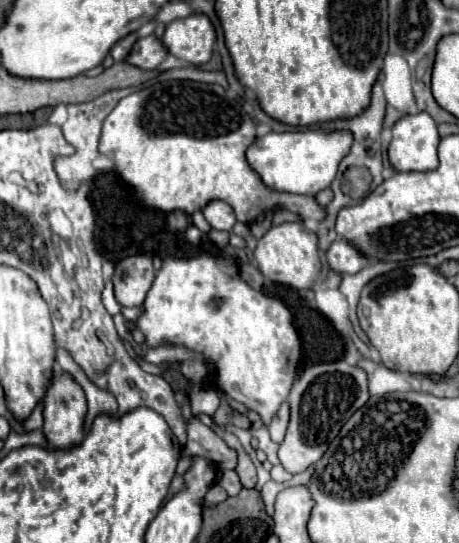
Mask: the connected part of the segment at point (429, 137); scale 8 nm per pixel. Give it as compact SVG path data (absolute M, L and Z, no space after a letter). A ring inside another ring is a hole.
M425 111L405 115L393 125L389 161L397 171L433 171L439 165L439 133Z

